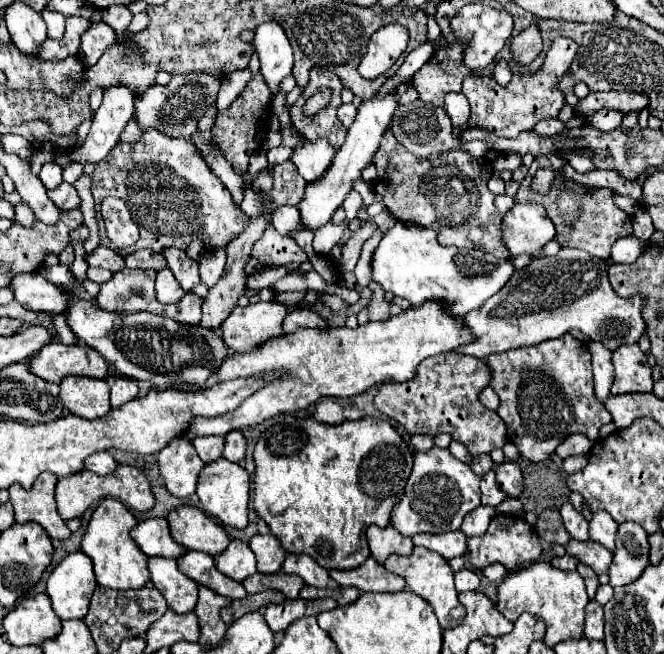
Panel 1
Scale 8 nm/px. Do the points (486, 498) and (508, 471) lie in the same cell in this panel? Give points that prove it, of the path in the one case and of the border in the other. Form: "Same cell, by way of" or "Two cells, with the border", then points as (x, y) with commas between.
Two cells, with the border (494, 469), (496, 472), (497, 484), (499, 485), (499, 488), (508, 497)

